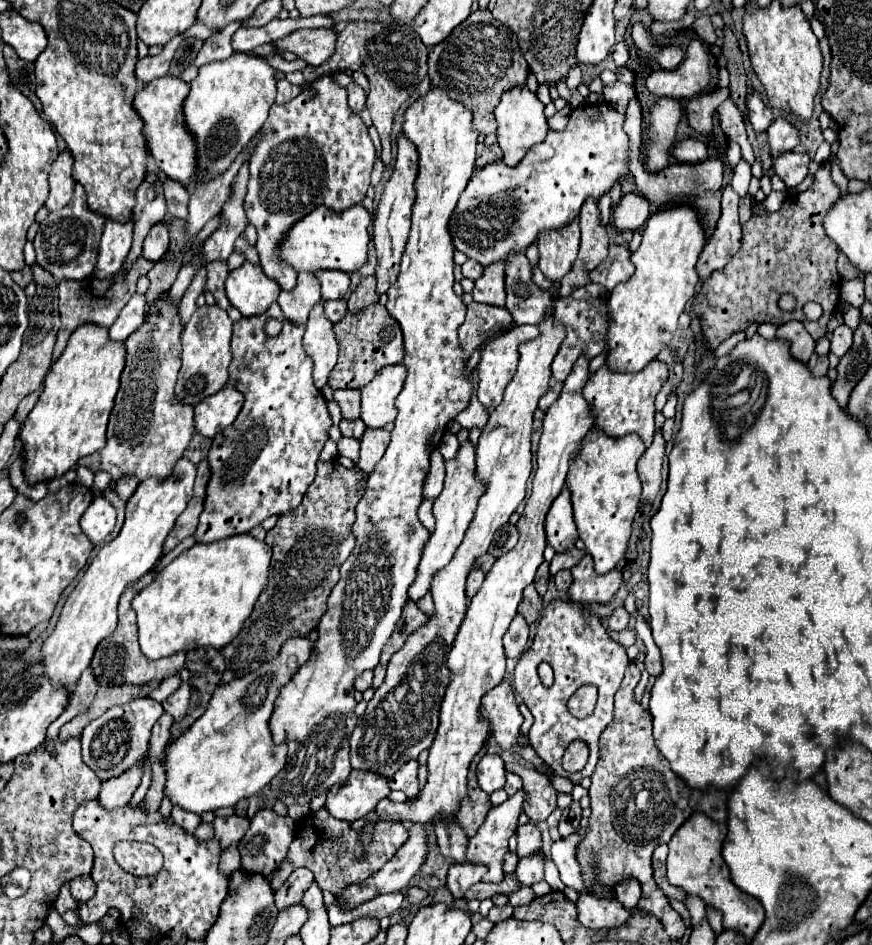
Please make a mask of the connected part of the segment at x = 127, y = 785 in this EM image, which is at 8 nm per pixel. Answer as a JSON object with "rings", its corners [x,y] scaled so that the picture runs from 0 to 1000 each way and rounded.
{"rings":[[[169,800],[164,804],[159,804],[157,808],[153,808],[146,817],[141,817],[139,821],[132,821],[127,825],[116,828],[116,840],[114,847],[123,857],[132,857],[132,855],[141,855],[143,851],[148,851],[153,838],[157,836],[157,832],[162,830],[162,821],[164,821],[164,813],[166,813]]]}

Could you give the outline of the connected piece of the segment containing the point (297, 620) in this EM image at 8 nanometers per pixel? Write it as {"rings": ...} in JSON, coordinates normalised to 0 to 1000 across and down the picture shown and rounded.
{"rings":[[[386,485],[377,489],[364,489],[364,504],[359,512],[352,516],[343,538],[322,544],[318,554],[306,563],[304,574],[308,576],[313,584],[311,601],[308,601],[308,616],[304,624],[297,629],[295,639],[288,652],[281,656],[274,673],[265,681],[253,686],[256,694],[260,696],[263,705],[269,709],[272,715],[279,715],[281,711],[297,707],[308,696],[315,696],[327,677],[338,675],[338,673],[352,673],[359,665],[364,665],[375,643],[375,633],[380,629],[380,622],[389,614],[389,599],[396,595],[396,590],[403,586],[407,578],[407,567],[403,563],[403,557],[407,552],[407,535],[419,521],[419,512],[421,512],[421,502],[414,499],[412,495],[398,497],[396,493],[389,491]]]}

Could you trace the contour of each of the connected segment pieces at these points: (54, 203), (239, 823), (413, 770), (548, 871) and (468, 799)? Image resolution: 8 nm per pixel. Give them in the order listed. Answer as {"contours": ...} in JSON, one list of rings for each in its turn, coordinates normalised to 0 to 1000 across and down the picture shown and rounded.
{"contours":[[[[75,157],[65,165],[65,169],[61,171],[61,180],[58,180],[58,186],[56,186],[58,203],[56,203],[56,210],[52,214],[52,218],[56,222],[68,222],[77,216],[77,212],[81,212],[84,197],[86,197],[86,190],[81,186],[81,182],[84,182],[84,165]]],[[[249,863],[244,872],[247,872],[247,887],[253,891],[256,897],[260,897],[260,893],[274,891],[286,876],[286,868],[276,863],[260,863],[260,866]]],[[[469,804],[462,813],[458,813],[453,817],[453,821],[446,825],[448,836],[462,836],[467,840],[467,844],[476,844],[478,836],[481,836],[481,828],[478,828],[478,804]]],[[[630,908],[625,910],[625,933],[627,933],[634,942],[641,942],[641,944],[648,942],[648,938],[646,938],[643,931],[641,931],[641,923],[639,923],[636,914],[634,914]]],[[[538,817],[536,821],[536,842],[529,847],[529,853],[524,857],[524,870],[533,878],[536,885],[542,885],[554,872],[558,859],[563,857],[561,842],[549,834],[545,817]]]]}

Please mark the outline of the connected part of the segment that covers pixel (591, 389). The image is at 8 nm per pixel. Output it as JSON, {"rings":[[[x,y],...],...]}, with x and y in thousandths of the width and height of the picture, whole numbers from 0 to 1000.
{"rings":[[[749,381],[733,394],[703,394],[696,387],[689,387],[678,396],[671,408],[671,421],[680,430],[682,451],[689,453],[696,461],[710,463],[717,459],[731,459],[740,472],[749,468],[751,459],[751,419],[765,402],[765,385]]]}

